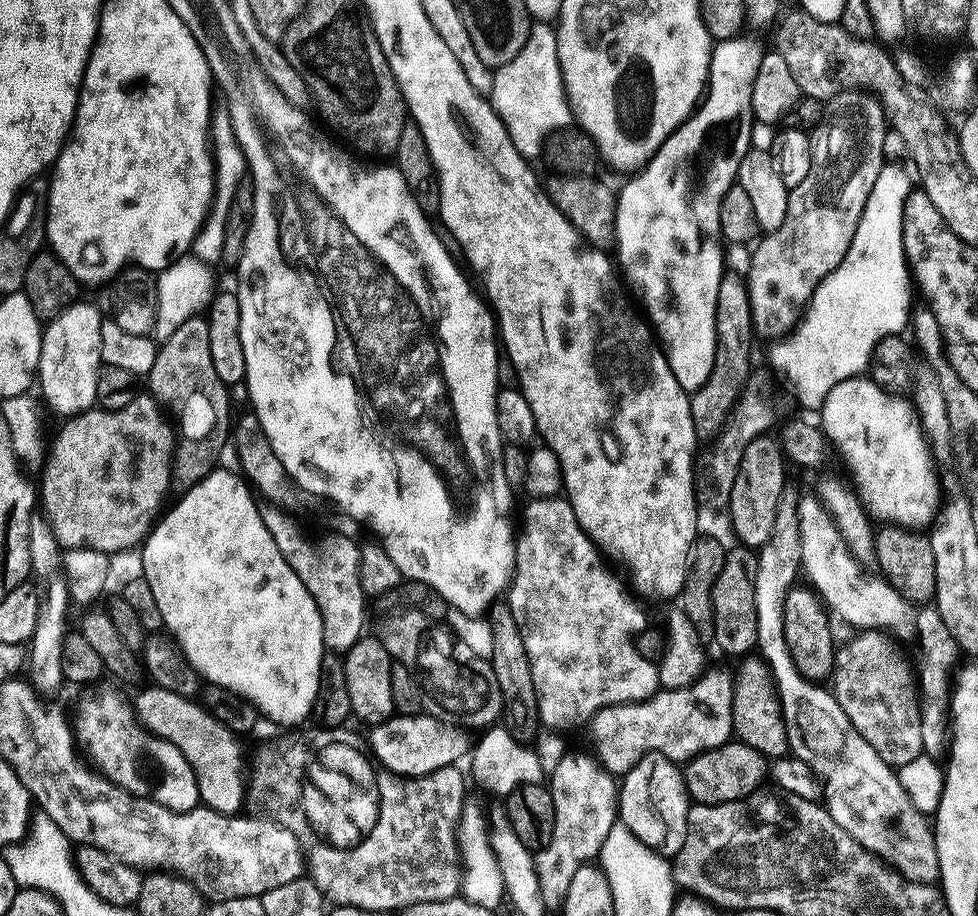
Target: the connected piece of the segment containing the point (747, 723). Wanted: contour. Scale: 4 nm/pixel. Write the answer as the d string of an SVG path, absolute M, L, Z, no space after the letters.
M752 654L739 661L740 669L735 669L732 685L732 731L741 744L763 753L766 758L780 758L789 751L788 728L784 725L785 709L781 705L776 683L767 663L759 655Z

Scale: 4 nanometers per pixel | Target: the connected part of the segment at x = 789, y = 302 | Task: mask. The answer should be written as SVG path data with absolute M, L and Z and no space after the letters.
M868 98L865 101L865 104L856 104L853 108L838 109L815 128L810 174L806 174L806 178L802 178L802 182L798 182L798 186L789 191L788 209L778 230L767 233L755 245L756 252L754 248L751 253L746 283L752 327L759 339L761 336L767 342L779 341L800 324L806 309L812 303L816 287L842 263L846 258L846 250L850 250L850 242L854 242L866 198L880 176L880 169L886 164L882 154L882 138L886 126L878 126L878 122L886 122L884 114L878 114L880 105L875 99Z

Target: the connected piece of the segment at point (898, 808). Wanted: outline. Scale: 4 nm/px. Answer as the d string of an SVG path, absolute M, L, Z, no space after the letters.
M850 734L832 768L832 789L826 807L830 818L863 845L892 865L908 880L936 882L940 878L940 859L936 833L929 817L910 802L902 790L897 769L879 757L874 747L858 734Z

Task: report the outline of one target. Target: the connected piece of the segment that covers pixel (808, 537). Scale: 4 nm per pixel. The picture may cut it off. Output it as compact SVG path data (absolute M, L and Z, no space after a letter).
M801 499L799 515L801 565L808 570L811 585L819 592L823 603L856 630L880 630L880 620L892 620L892 616L896 616L896 624L900 624L900 616L904 616L903 597L887 581L870 580L860 574L861 569L848 552L832 515L820 501Z

